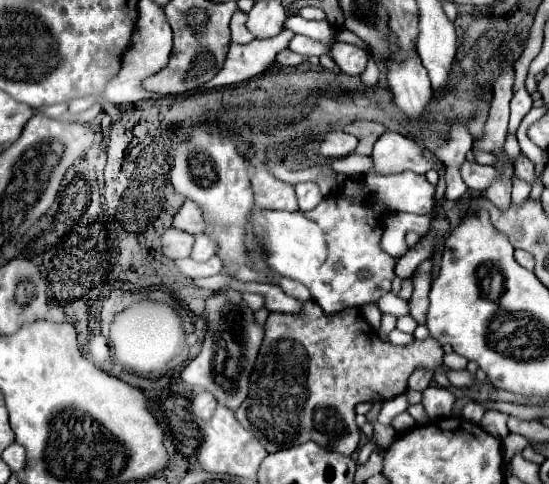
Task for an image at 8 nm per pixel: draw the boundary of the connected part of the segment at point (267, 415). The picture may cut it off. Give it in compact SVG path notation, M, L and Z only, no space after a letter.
M307 301L303 303L301 315L269 313L265 337L255 359L255 369L249 377L249 395L235 411L235 417L261 441L269 453L313 441L325 449L353 455L361 441L361 431L355 423L355 405L363 401L383 403L385 399L405 393L407 379L413 369L425 367L435 371L441 365L441 359L443 349L433 337L427 337L425 341L413 341L407 347L395 347L391 343L383 343L377 337L375 329L365 321L357 307L325 313L315 301Z

